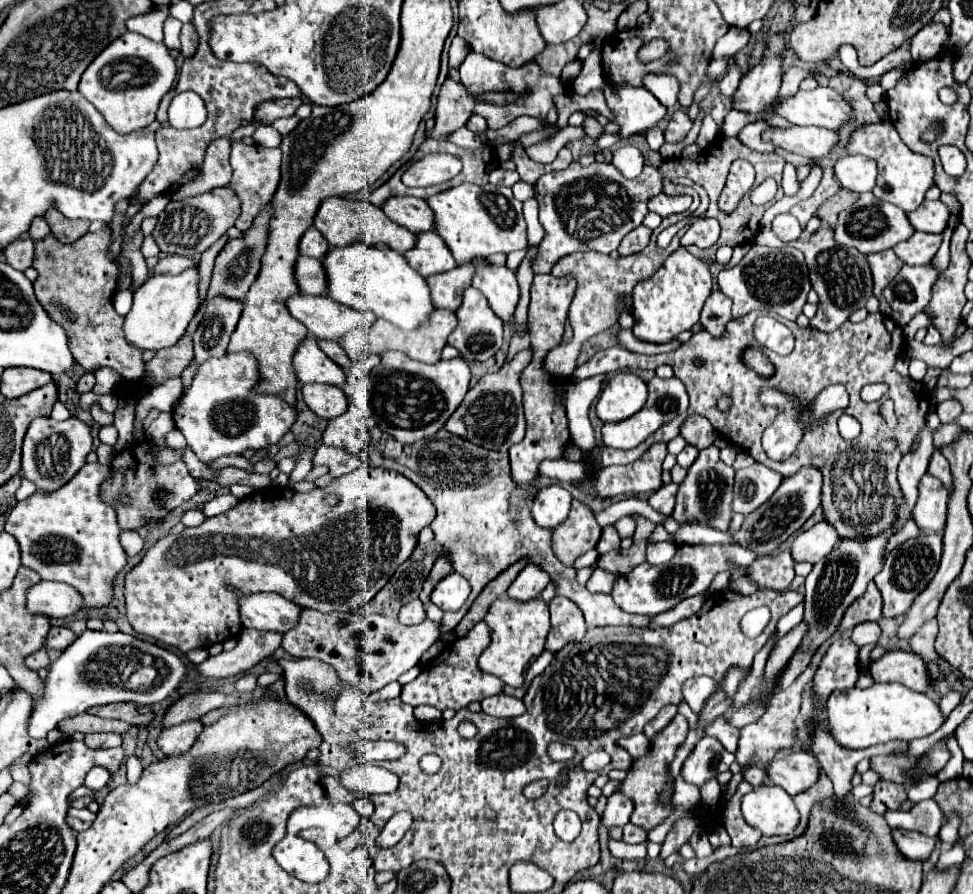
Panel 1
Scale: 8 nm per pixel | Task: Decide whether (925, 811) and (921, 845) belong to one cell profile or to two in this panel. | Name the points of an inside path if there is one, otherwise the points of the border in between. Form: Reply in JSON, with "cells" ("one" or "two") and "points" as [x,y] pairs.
{"cells":"two","points":[[891,831],[902,829],[907,831],[919,832],[922,833],[924,836],[937,837]]}

